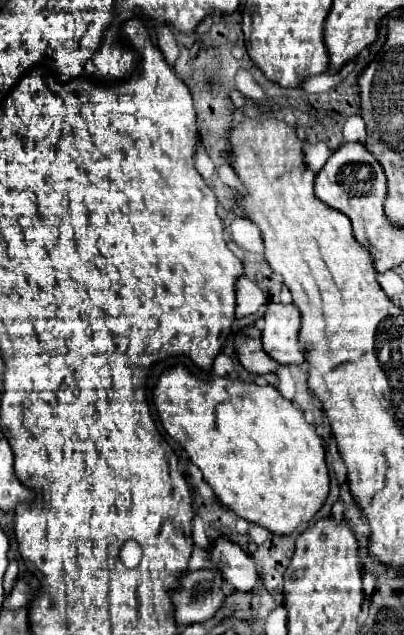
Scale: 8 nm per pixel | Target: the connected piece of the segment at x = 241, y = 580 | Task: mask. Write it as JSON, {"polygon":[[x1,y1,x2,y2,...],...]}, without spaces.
{"polygon":[[216,540,216,544,208,550,210,560,218,570,222,570,224,580,230,582,240,592,252,592,256,582,260,580,256,562,234,542]]}

